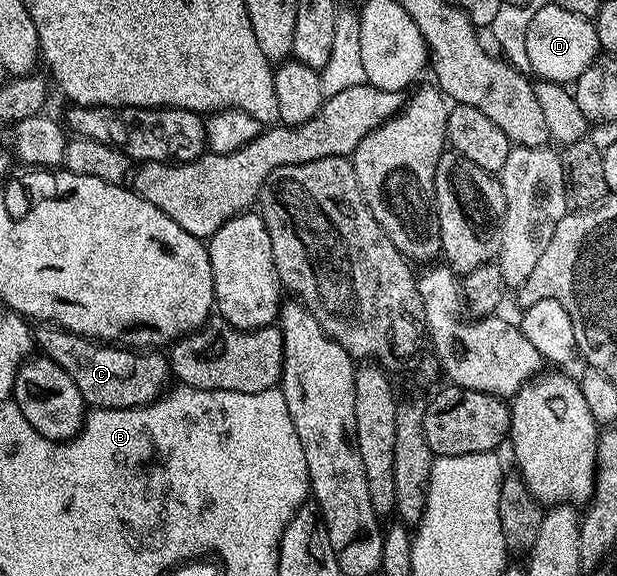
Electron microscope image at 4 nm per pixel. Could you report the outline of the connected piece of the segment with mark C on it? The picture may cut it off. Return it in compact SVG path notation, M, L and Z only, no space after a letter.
M38 327L33 330L33 335L37 348L49 361L57 363L70 376L72 383L76 383L80 395L86 400L87 406L95 409L131 409L137 405L150 405L163 396L171 384L170 362L163 354L162 357L158 354L161 352L137 353L133 348L119 347L114 343L106 343L100 347L99 342L89 337L81 337L78 333L69 333L68 330L57 327Z

